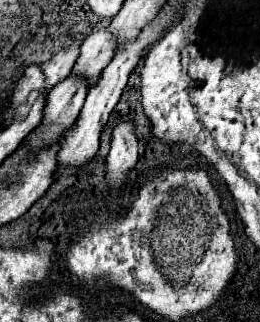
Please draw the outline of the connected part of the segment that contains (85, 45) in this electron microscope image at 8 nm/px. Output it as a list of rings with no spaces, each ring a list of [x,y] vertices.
[[[93,29],[93,33],[81,43],[81,53],[71,69],[73,75],[81,75],[87,87],[95,87],[101,79],[105,63],[113,59],[113,35],[105,29]]]

